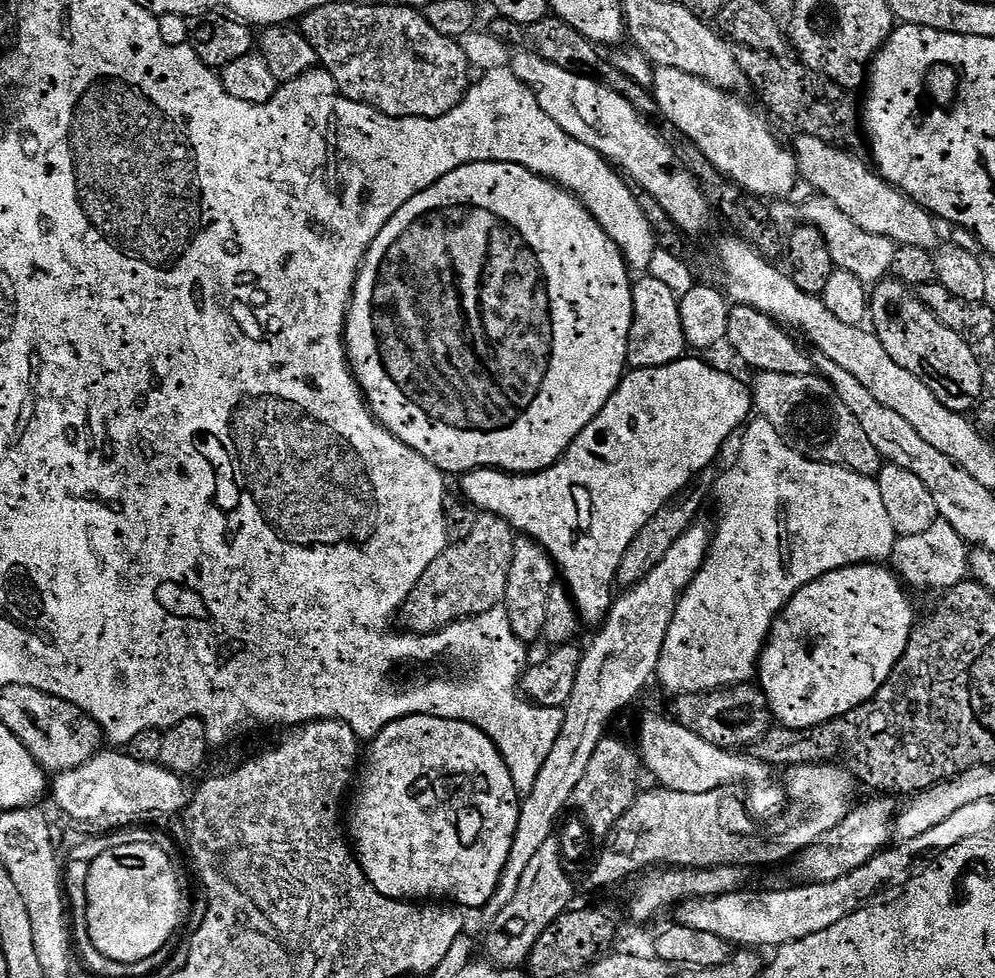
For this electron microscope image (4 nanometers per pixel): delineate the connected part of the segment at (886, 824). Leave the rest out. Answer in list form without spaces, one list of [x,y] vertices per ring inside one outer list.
[[[892,798],[876,799],[880,800],[872,800],[862,808],[857,807],[849,812],[848,817],[834,830],[830,830],[816,843],[808,845],[808,848],[799,854],[800,872],[804,875],[801,877],[817,884],[834,882],[834,878],[842,878],[858,870],[858,866],[870,862],[870,858],[874,858],[877,852],[883,852],[889,847],[898,815],[897,801]]]

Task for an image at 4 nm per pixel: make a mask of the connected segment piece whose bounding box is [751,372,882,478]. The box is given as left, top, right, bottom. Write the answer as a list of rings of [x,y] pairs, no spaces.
[[[762,372],[755,378],[756,384],[751,385],[752,402],[759,419],[770,422],[770,426],[778,430],[780,437],[795,452],[802,454],[807,460],[817,460],[823,464],[840,464],[863,476],[879,477],[882,467],[880,451],[874,446],[874,442],[870,442],[866,430],[862,430],[858,418],[854,418],[854,414],[846,410],[846,402],[838,398],[829,380],[825,380],[819,374],[803,376],[802,374],[774,374],[773,372]]]

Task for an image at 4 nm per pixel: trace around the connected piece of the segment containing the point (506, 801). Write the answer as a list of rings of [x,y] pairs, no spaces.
[[[417,714],[415,716],[404,716],[401,720],[391,720],[385,728],[377,731],[371,744],[372,749],[369,752],[367,749],[366,763],[363,765],[362,775],[358,780],[360,793],[357,794],[356,805],[352,808],[350,840],[354,845],[356,858],[366,874],[366,878],[374,886],[374,890],[378,890],[378,894],[382,894],[391,900],[428,902],[433,898],[439,898],[441,901],[451,902],[464,910],[469,910],[468,908],[484,909],[490,902],[490,898],[495,894],[496,887],[500,885],[504,867],[508,865],[510,852],[514,846],[514,836],[518,830],[520,805],[522,803],[521,793],[517,792],[514,778],[502,754],[494,746],[494,742],[482,730],[478,730],[474,725],[461,720],[447,720],[431,714]]]

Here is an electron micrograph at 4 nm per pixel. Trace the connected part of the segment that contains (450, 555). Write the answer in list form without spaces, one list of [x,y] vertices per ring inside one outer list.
[[[477,515],[470,538],[449,543],[422,574],[422,578],[400,607],[398,620],[407,631],[429,636],[462,620],[471,620],[501,607],[506,598],[506,582],[510,582],[510,562],[514,562],[517,533],[502,518]]]

